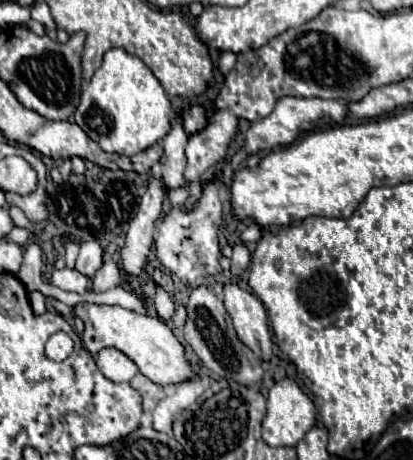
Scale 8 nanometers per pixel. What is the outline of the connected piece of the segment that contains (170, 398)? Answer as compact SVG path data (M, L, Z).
M199 376L177 386L169 386L167 396L153 410L153 428L171 434L173 422L181 416L185 408L189 408L205 392L207 386L209 386L207 376Z

